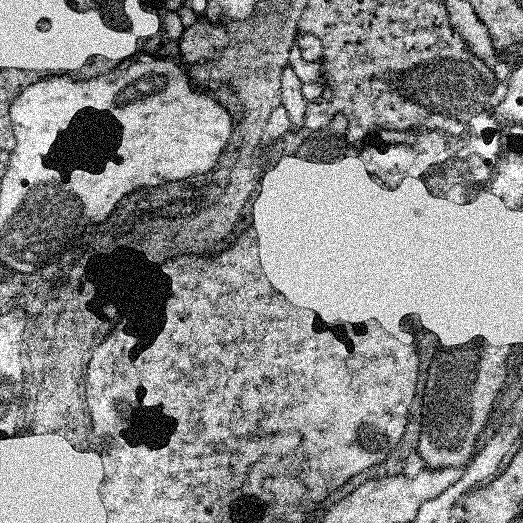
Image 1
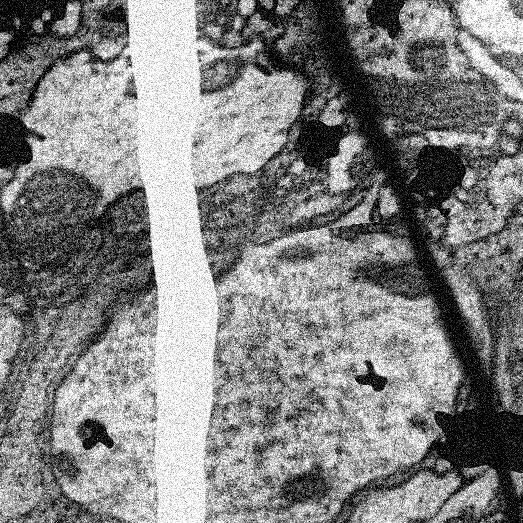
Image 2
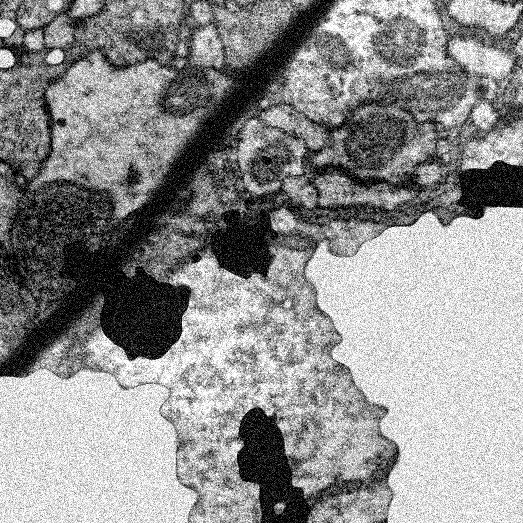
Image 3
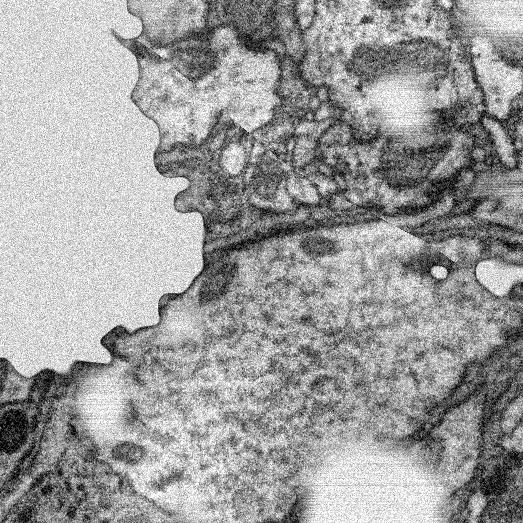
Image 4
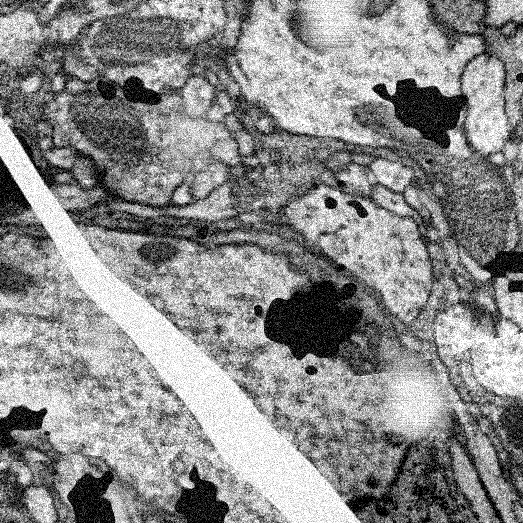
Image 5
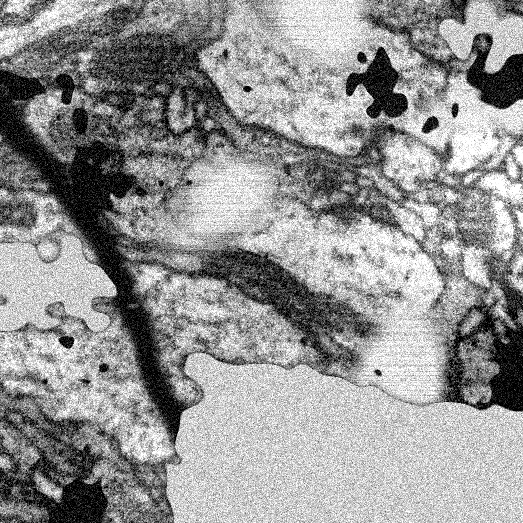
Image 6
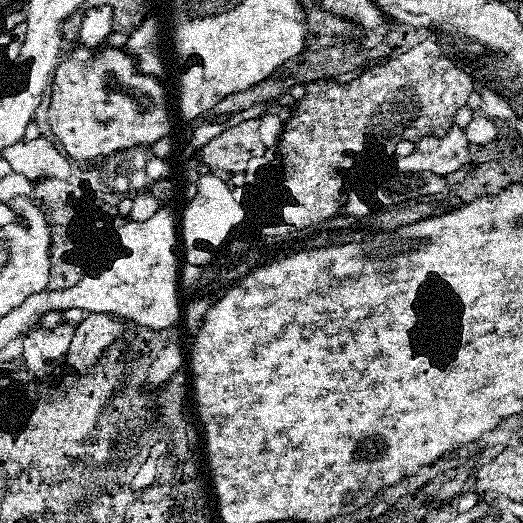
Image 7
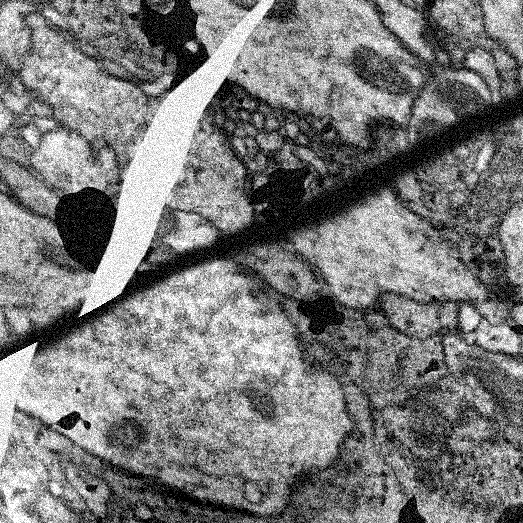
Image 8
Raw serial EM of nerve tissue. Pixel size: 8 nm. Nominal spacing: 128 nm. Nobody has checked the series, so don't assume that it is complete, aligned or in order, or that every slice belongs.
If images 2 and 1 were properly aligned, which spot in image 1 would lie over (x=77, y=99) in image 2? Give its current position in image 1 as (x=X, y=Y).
(x=76, y=93)

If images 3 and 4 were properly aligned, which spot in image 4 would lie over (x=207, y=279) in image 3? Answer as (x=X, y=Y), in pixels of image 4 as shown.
(x=209, y=282)

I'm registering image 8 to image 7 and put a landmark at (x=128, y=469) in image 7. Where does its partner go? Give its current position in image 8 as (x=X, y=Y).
(x=424, y=471)

